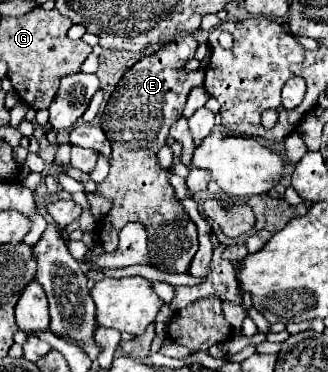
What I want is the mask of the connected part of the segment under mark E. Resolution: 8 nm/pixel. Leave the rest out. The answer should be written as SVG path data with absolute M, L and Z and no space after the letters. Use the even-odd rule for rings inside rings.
M179 34L179 36L175 36L173 42L165 44L159 52L135 62L121 76L117 88L113 90L111 98L107 100L105 112L101 114L101 128L107 136L107 140L111 142L113 152L111 152L111 172L103 182L97 184L95 194L111 200L113 206L99 226L99 242L101 242L105 252L115 252L119 230L127 222L141 222L141 224L145 224L145 228L149 232L149 256L153 256L153 260L157 260L155 268L165 270L165 272L173 272L173 274L187 272L191 268L193 256L197 254L197 228L191 222L191 218L185 214L181 202L177 200L175 190L169 184L169 172L157 164L157 152L161 146L165 146L165 140L169 138L169 128L183 114L189 90L193 86L201 86L204 83L204 69L198 69L197 72L191 72L191 74L183 72L185 62L193 58L195 50L197 50L195 36L193 34Z

